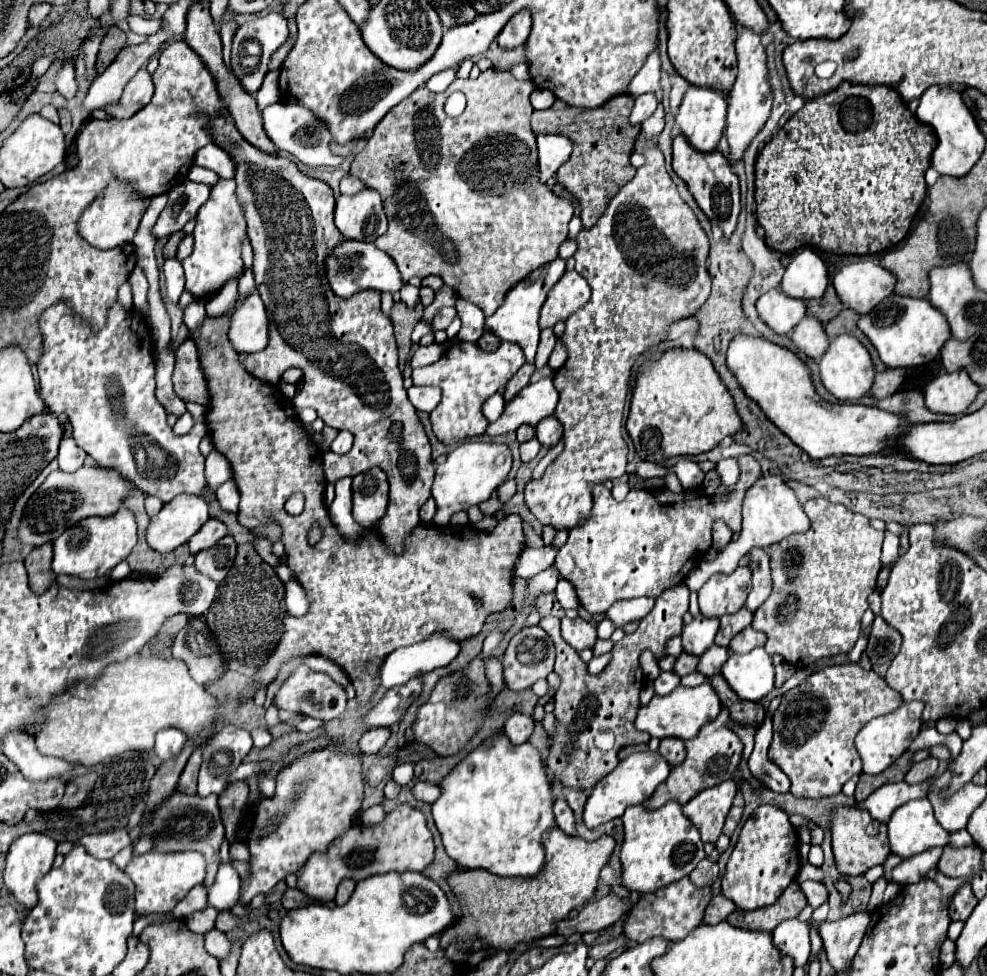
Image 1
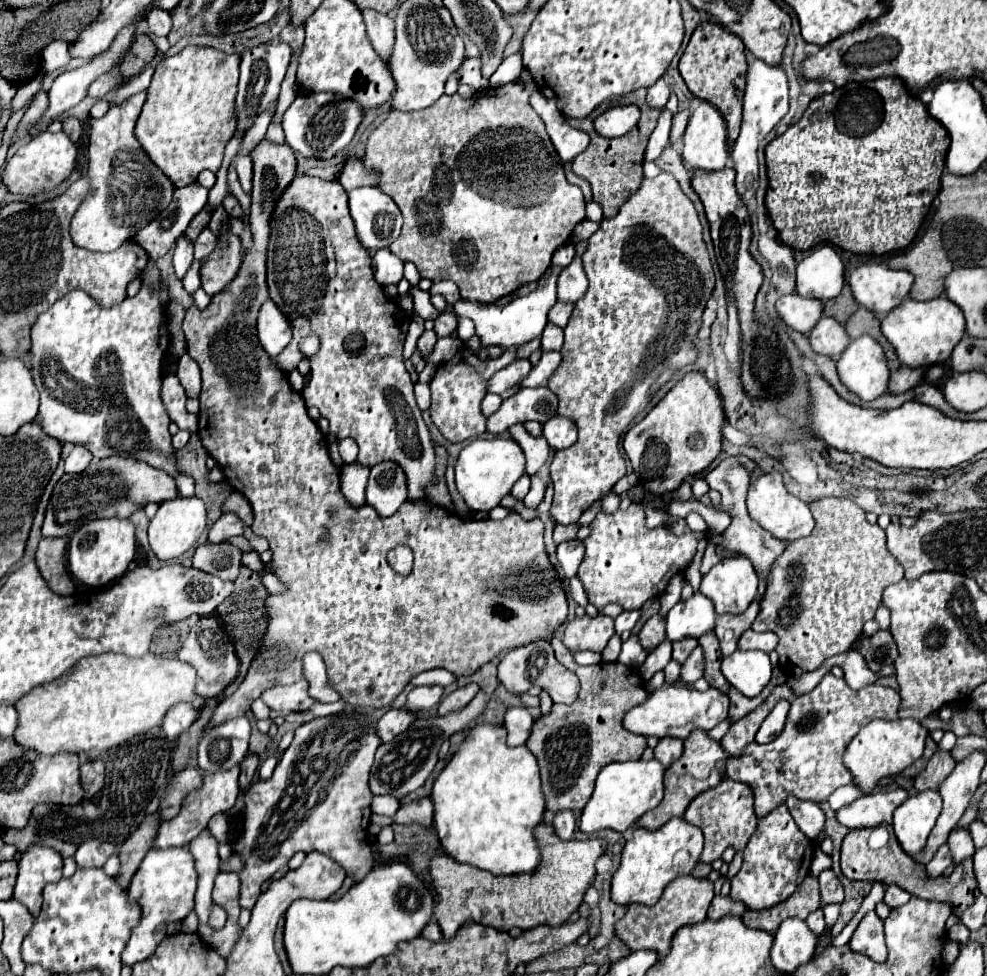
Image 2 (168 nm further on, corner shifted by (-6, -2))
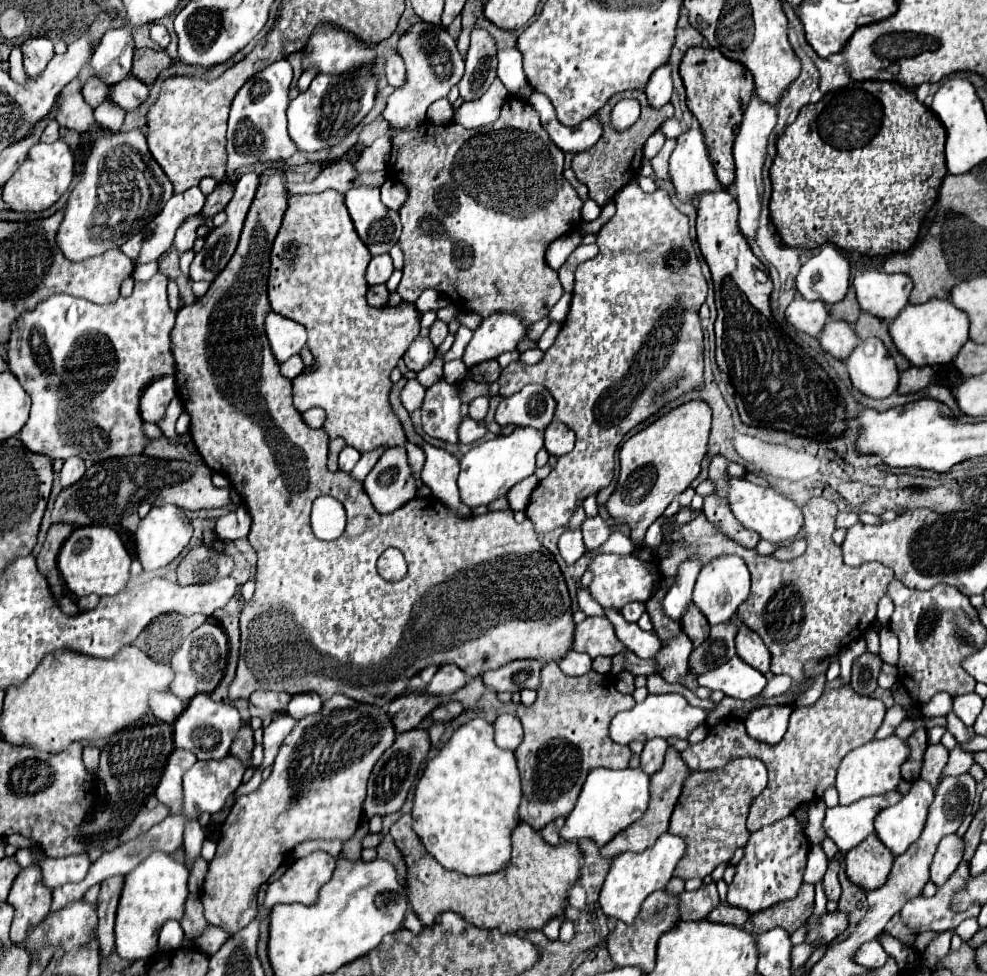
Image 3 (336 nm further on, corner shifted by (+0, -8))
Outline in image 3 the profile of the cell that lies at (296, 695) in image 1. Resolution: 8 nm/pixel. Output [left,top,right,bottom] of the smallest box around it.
[249,691,293,713]

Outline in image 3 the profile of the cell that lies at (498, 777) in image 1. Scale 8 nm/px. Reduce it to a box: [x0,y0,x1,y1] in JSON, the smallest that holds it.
[413,717,521,875]

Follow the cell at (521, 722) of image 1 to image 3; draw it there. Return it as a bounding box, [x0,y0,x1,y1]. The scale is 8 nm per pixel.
[493,713,523,751]

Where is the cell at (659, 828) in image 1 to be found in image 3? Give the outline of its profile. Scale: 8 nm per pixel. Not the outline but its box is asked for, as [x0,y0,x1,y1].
[599,833,685,923]

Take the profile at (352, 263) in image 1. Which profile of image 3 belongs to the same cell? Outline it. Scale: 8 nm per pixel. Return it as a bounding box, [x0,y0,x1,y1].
[367,255,393,285]

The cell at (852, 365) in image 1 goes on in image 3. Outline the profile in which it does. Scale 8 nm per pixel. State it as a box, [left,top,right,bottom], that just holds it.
[845,337,897,399]

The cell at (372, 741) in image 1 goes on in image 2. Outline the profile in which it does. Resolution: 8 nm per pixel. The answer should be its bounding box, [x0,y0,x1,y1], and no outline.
[377,709,417,743]

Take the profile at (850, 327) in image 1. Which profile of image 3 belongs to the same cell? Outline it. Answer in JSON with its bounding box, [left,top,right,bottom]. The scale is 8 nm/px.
[853,313,893,345]

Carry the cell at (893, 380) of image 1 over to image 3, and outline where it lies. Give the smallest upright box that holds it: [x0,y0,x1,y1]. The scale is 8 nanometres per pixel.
[897,367,933,395]

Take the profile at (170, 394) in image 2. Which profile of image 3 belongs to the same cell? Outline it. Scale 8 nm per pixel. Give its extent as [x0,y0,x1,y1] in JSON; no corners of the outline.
[141,375,175,423]

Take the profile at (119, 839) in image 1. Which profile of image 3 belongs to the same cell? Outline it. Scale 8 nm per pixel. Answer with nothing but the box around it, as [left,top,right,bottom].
[41,853,91,889]

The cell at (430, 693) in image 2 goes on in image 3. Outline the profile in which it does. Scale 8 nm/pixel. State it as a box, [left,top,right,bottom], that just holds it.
[427,665,467,697]

